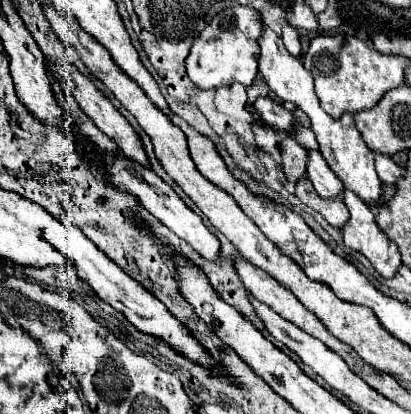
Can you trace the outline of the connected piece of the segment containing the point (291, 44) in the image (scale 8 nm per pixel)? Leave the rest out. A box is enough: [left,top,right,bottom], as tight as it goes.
[282,25,300,57]

